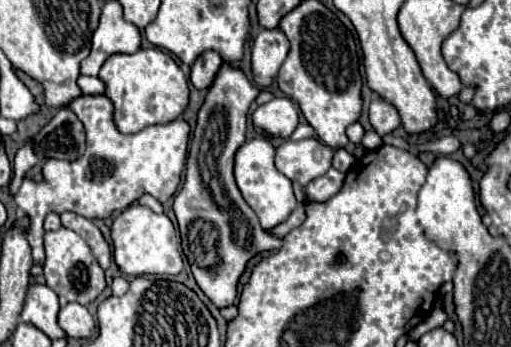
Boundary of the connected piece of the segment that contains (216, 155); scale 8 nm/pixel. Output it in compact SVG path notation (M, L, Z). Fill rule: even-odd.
M231 64L221 66L199 110L187 156L185 184L173 204L181 230L183 252L191 264L195 282L217 308L229 308L235 304L239 278L255 254L279 250L283 246L283 238L271 236L259 226L259 218L247 202L243 202L233 178L235 150L245 142L247 110L259 92L259 86L251 84L239 68L233 68ZM213 186L223 186L223 204L215 202Z

